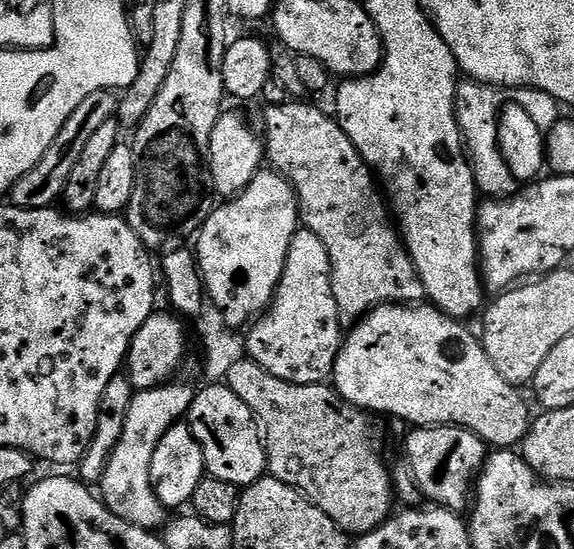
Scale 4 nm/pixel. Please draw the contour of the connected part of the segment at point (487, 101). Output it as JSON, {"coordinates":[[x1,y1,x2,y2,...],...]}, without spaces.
{"coordinates":[[472,81,461,82,456,88,456,120,460,133,464,136,472,171,476,175,477,192,496,201,511,196,518,187,512,170,500,151,500,95,499,90,487,85,477,85]]}

